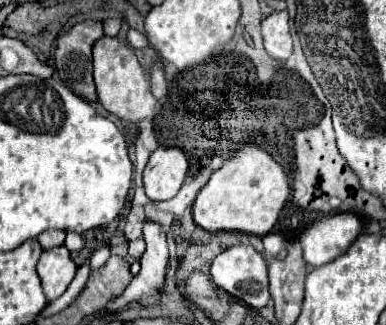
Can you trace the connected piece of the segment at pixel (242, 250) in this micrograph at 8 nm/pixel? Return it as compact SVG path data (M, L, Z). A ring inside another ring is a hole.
M235 244L235 246L223 250L211 264L211 276L219 288L223 288L231 296L243 300L251 308L263 308L269 302L267 264L261 258L261 254L257 254L255 248L249 244Z

